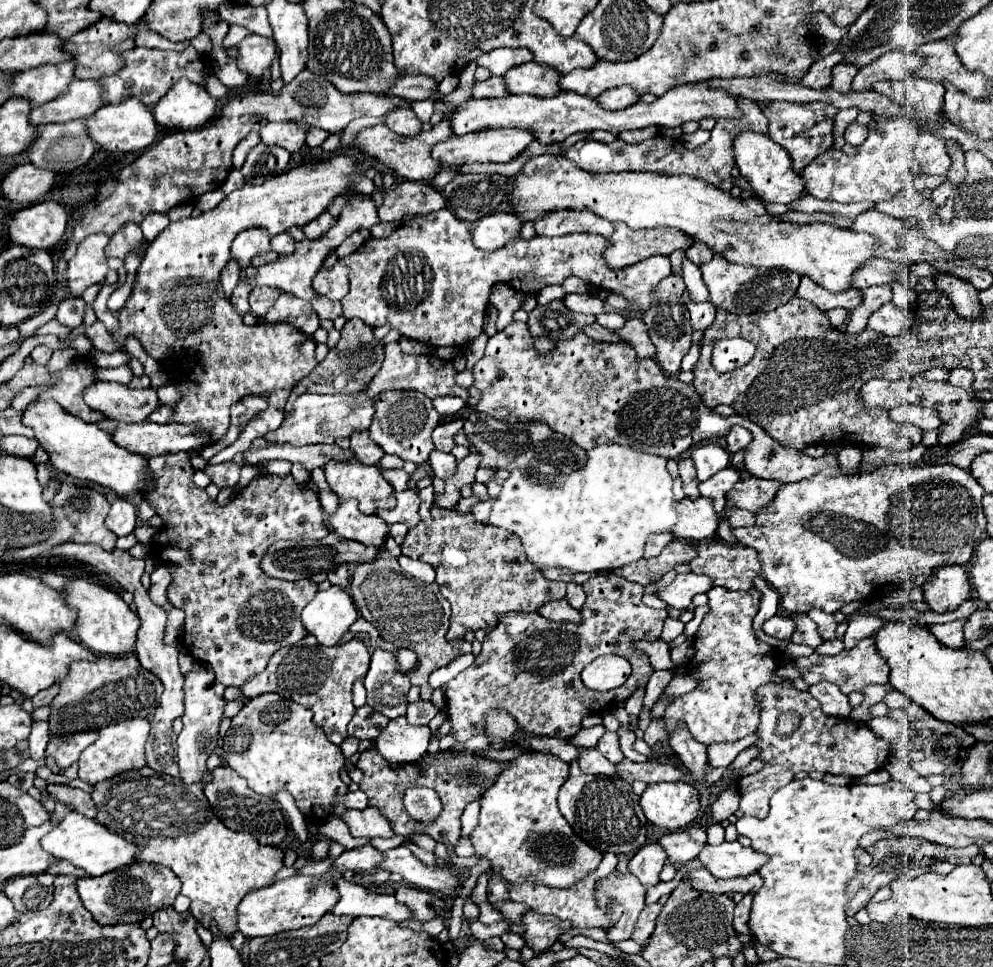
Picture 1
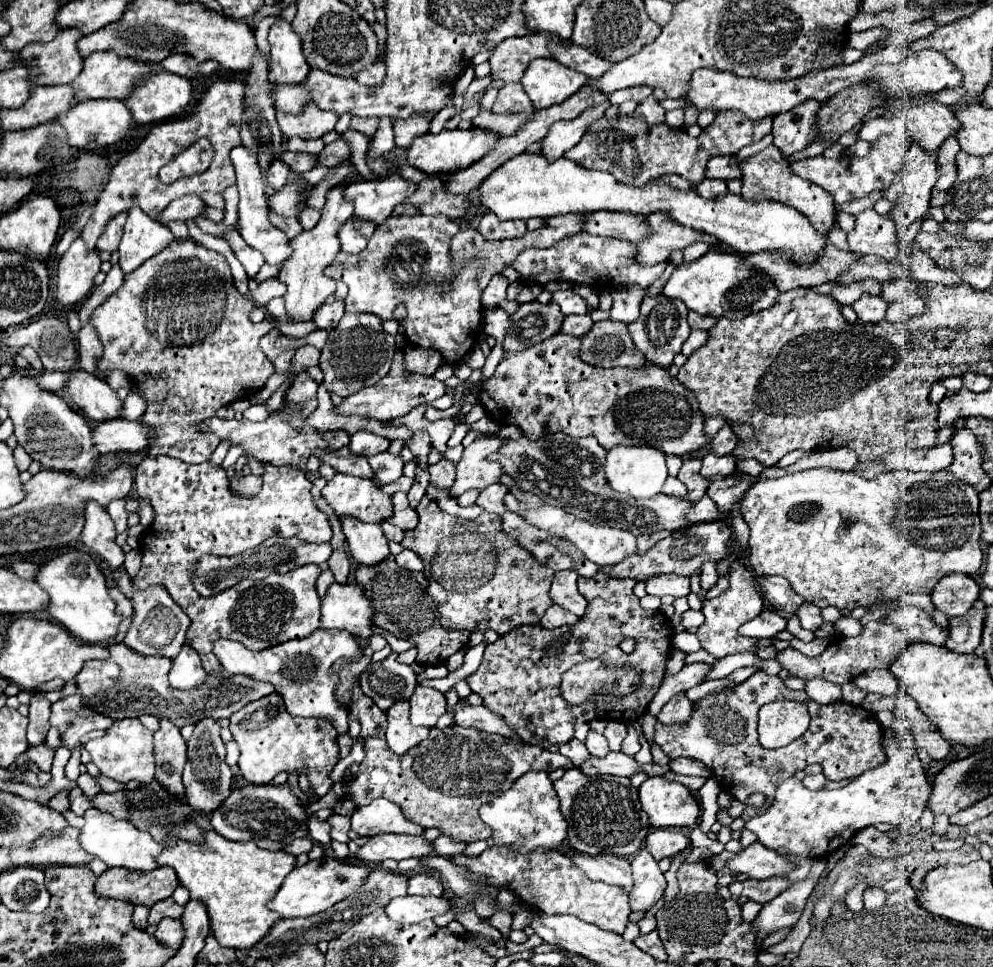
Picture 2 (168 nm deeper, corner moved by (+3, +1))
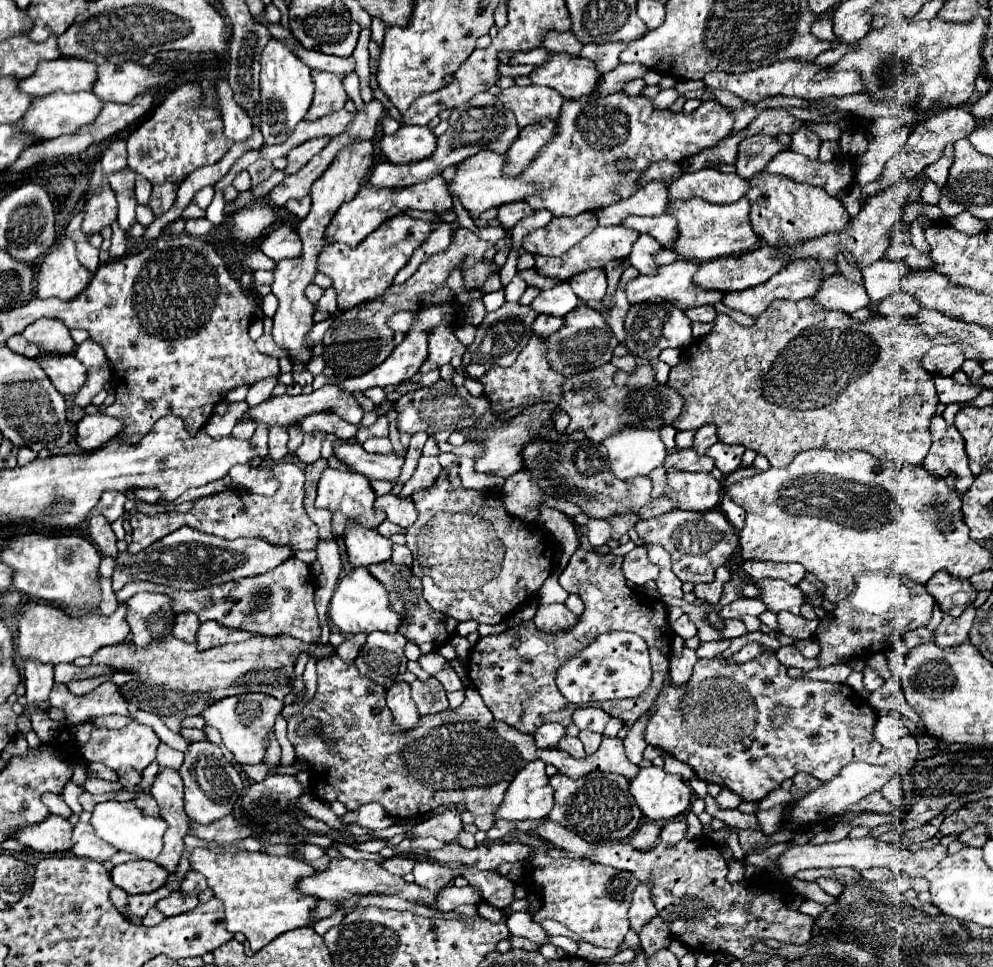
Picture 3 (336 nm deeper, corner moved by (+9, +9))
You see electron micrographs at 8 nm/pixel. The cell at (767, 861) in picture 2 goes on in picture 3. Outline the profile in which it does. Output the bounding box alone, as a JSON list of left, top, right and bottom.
[779,837,913,877]

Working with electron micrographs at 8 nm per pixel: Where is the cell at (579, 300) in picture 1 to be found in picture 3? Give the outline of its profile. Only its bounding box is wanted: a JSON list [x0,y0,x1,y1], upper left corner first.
[531,283,579,317]

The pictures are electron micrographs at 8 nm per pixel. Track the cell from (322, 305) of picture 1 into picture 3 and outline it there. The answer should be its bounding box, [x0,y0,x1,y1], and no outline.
[315,289,337,323]

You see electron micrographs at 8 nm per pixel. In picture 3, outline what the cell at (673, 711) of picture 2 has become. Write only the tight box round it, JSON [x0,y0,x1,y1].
[671,647,697,685]

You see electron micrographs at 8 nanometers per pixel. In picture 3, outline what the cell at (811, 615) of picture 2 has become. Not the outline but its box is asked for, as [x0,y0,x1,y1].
[755,579,803,615]

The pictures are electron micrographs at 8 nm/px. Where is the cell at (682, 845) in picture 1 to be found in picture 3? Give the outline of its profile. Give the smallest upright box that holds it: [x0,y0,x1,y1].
[629,821,661,851]

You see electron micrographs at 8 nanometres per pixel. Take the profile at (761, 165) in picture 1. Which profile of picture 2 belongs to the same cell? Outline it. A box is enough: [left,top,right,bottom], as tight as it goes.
[741,145,835,233]

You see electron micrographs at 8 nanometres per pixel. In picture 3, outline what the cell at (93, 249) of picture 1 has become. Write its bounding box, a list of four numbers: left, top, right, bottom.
[35,239,91,301]

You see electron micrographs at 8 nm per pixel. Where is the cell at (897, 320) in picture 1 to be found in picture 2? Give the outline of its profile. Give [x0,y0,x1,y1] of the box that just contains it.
[853,295,887,323]

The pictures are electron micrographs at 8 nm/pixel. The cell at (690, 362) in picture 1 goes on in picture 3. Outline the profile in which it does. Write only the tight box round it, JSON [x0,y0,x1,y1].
[659,348,681,367]

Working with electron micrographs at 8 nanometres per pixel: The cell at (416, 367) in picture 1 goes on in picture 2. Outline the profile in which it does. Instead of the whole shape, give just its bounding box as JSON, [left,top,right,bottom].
[335,349,445,421]

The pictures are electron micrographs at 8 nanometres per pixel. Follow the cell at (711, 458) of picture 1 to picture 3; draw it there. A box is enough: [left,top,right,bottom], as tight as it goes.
[707,443,743,475]

